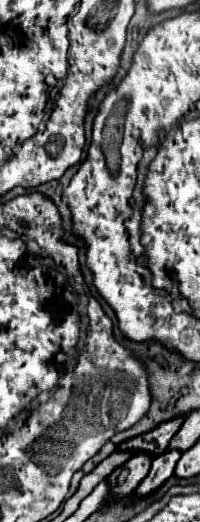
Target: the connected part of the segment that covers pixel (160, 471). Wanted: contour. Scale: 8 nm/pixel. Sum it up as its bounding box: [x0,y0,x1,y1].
[136,450,182,496]

